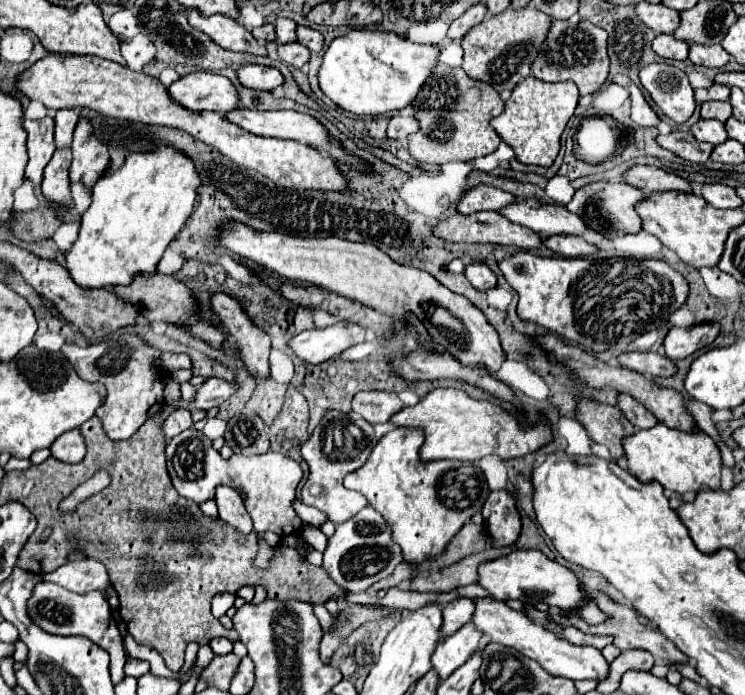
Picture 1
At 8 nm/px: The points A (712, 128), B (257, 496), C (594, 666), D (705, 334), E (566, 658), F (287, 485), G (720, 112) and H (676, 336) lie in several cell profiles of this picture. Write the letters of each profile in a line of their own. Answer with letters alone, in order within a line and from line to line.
A
B F
C E
D H
G

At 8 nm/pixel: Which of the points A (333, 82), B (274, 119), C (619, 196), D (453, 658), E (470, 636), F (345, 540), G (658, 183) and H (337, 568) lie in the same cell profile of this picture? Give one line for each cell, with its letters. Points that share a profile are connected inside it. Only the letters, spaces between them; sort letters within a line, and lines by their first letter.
A
B
C
D E
F H
G

